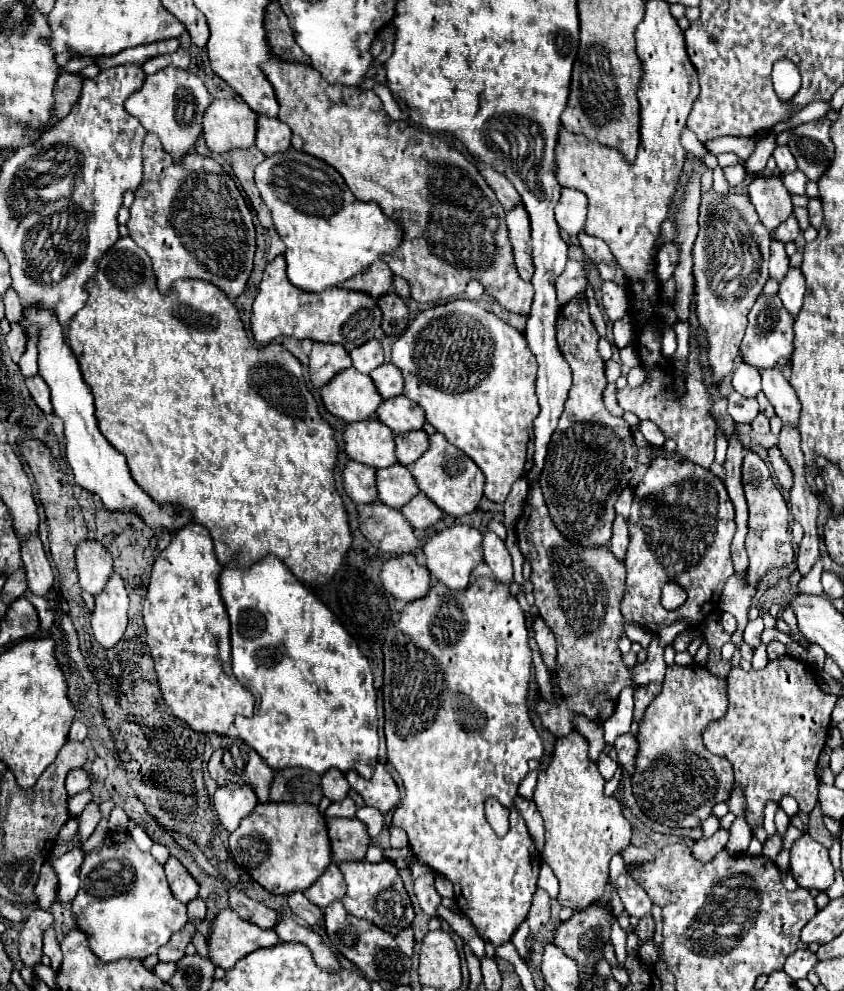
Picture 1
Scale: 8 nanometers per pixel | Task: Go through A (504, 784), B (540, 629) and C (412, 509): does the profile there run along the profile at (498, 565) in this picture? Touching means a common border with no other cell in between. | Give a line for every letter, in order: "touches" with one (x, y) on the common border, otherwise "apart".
A: touches (494, 575)
B: apart
C: apart

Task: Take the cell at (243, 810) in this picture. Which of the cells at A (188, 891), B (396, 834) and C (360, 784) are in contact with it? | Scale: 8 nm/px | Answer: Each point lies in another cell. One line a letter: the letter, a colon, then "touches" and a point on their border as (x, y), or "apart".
A: apart
B: apart
C: apart

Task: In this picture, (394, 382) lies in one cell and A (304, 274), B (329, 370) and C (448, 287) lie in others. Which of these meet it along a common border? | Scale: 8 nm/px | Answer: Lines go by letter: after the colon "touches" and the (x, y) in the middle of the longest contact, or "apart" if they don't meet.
A: apart
B: apart
C: apart

